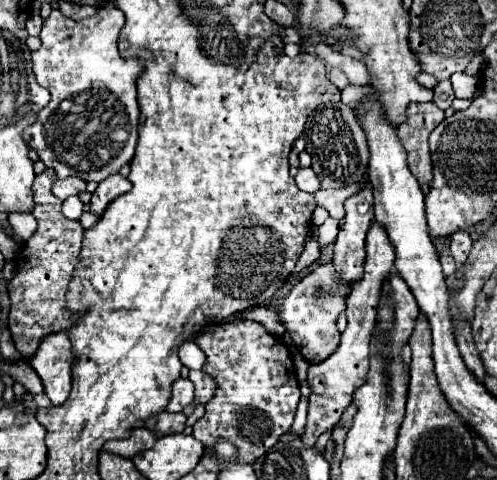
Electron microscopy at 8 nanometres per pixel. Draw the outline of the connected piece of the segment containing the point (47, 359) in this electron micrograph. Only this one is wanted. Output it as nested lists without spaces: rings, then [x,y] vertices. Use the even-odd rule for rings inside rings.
[[[67,332],[45,336],[33,354],[33,370],[39,374],[45,386],[45,394],[53,406],[61,406],[71,392],[71,364],[73,356],[69,350]]]

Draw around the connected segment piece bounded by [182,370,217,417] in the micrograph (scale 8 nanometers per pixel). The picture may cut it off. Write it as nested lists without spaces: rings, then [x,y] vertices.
[[[191,370],[191,372],[189,372],[189,380],[191,380],[193,386],[195,386],[195,402],[189,404],[189,406],[182,411],[186,417],[193,414],[193,408],[195,408],[197,404],[207,404],[207,402],[213,398],[215,388],[217,388],[215,380],[213,380],[211,376],[207,376],[203,370]]]

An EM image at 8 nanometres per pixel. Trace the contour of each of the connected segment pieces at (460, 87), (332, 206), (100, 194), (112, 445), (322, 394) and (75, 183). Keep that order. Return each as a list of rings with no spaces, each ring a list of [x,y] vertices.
[[[465,72],[461,74],[453,74],[451,76],[451,84],[453,84],[453,90],[455,90],[455,96],[457,98],[467,98],[467,100],[473,100],[475,96],[481,94],[481,78],[479,76],[467,76]]]
[[[361,180],[357,184],[351,184],[351,186],[339,188],[339,190],[319,190],[319,192],[315,192],[315,200],[319,206],[325,206],[333,218],[341,220],[345,216],[343,204],[349,196],[353,196],[353,192],[357,192],[357,188],[361,188]]]
[[[113,174],[109,178],[105,178],[97,190],[93,192],[93,198],[91,198],[91,206],[89,210],[97,216],[103,214],[103,210],[119,196],[119,194],[125,194],[131,190],[131,182],[127,178],[123,178],[121,174]]]
[[[135,428],[135,430],[131,430],[129,438],[125,438],[125,440],[109,440],[103,446],[103,450],[111,452],[111,454],[117,454],[117,456],[123,456],[123,458],[133,458],[135,454],[153,448],[155,440],[157,438],[155,438],[155,434],[151,430]]]
[[[373,224],[373,228],[367,232],[367,256],[365,256],[365,274],[363,278],[351,288],[351,294],[347,296],[347,328],[341,334],[341,344],[335,354],[331,354],[325,362],[317,366],[309,366],[309,386],[311,386],[311,396],[309,396],[309,412],[307,412],[307,424],[305,432],[301,434],[301,440],[305,448],[313,448],[317,438],[333,430],[337,422],[341,420],[343,410],[351,404],[353,392],[365,382],[365,376],[369,372],[369,342],[371,334],[375,328],[377,320],[377,306],[379,306],[379,294],[381,286],[385,282],[385,276],[393,272],[393,260],[395,260],[395,250],[383,230],[381,224]]]
[[[69,176],[69,178],[63,178],[63,180],[55,180],[53,184],[53,194],[61,200],[73,196],[73,194],[79,194],[85,190],[85,182],[83,180],[77,180],[77,176]]]

